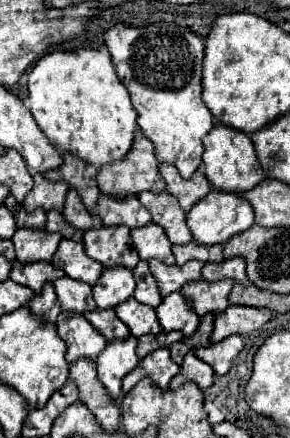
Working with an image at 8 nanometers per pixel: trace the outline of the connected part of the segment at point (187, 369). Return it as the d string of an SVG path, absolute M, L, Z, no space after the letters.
M194 354L184 356L184 362L180 366L180 372L176 374L176 378L172 378L170 388L176 390L180 388L184 382L194 382L200 390L206 390L214 384L214 372L208 364L200 362Z

